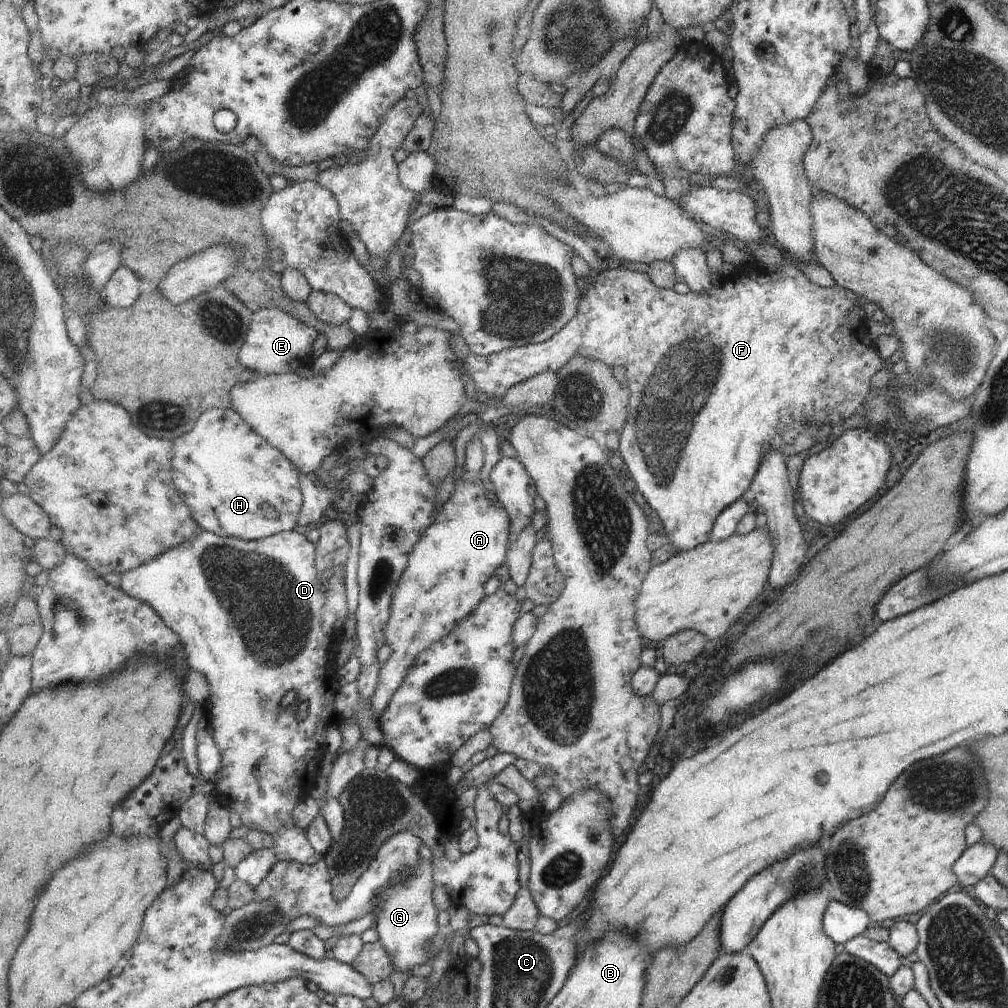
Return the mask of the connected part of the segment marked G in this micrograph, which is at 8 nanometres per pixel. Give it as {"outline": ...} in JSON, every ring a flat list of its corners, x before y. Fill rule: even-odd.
{"outline":[[421,860,421,866,415,870,415,876,411,880,407,880,403,886,393,886,389,890,385,890,385,894,381,894,377,898,377,906,374,910,377,916,375,922,375,931,381,944,385,946,387,954,393,960,395,971,403,974,409,972,413,966,427,964,429,962,431,949,431,940,439,933,439,924,437,924,437,916,439,910,433,902,433,888,435,888,435,868,433,862]]}

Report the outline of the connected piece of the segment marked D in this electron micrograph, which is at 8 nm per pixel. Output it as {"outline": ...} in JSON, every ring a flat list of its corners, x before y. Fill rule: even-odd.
{"outline":[[199,530,199,534,195,538,191,538,189,542,183,542,181,546,173,546,167,548,161,556,157,556,151,562,141,564,139,568,121,574,120,588,141,600,151,604,161,618,165,618,165,624,173,630,180,637,180,642,186,655,186,662,192,671,201,672,207,676,209,686,211,686,211,696,208,705,205,707,209,714,209,719,213,729,213,738,215,744,221,754,221,768,219,771,219,778,215,781,213,786,219,794,225,794,227,800,223,800,225,804,229,804,227,808,237,810,242,824,247,826,250,830,257,830,264,832,273,837,274,844,271,848,265,848,253,852,240,866,235,869,236,876,239,880,251,884,254,888,260,886,265,878,269,877,269,872,273,871,273,866,277,862,294,861,303,865,313,865,320,862,325,856,317,852,309,842,305,832,299,830,295,826,293,820,293,812,295,806,301,802,313,788,318,780,318,772,321,768,321,762,325,756,325,748,327,748,327,740,325,740,325,732,327,726,335,714,336,701,333,694,338,692,335,686,339,686,335,682,338,672,337,668,337,650,341,637,343,634,343,624,347,620,349,612,347,612,347,590,345,590,345,571,344,568,335,568,335,570,327,570,326,572,319,572,316,568,317,546,313,544,303,534,295,532,295,530,279,532,274,536,268,538,261,538,260,540,245,541,234,537,221,537,212,534,210,531],[297,690,297,697,295,703,290,706,283,706,283,698,289,691],[307,702,309,713,302,720,297,720,297,708]]}

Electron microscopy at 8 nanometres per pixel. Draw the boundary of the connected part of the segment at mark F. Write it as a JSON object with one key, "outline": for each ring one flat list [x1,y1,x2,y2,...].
{"outline":[[784,255,781,268,777,268,775,272,767,272,761,266,757,266,757,270,753,268,747,270,747,266,737,266,736,272,731,276,712,282,707,294,695,294,693,290,690,290,688,294,679,294,675,290,657,286,652,282,648,272,620,270,616,266,593,274,588,280,586,290,585,298,581,300,579,314,573,318,572,322,569,322,568,326,564,327,564,330,547,342,511,348,488,356,480,356,469,351,463,358,455,354,453,360,455,360,459,374,467,374,476,389,489,394,489,405,495,408,503,407,501,398,505,398,509,388,539,374,559,370,575,356,587,356,587,358,605,362,608,366,623,368,627,374,625,383,629,386,631,398,629,398,627,422,620,434,618,451,626,465,629,466,633,478,637,478,637,486,645,494,643,497,647,498,646,502,662,521,666,531,665,540,675,548,674,555,679,552,689,552,695,546,709,541,709,532,713,528,713,522,716,522,716,518,725,508,736,502,748,489,757,471,757,464,761,464,761,458,765,458,767,452,781,450,779,454,787,457,793,454,807,455,811,450,820,448,821,446,815,446,815,444,825,442,833,426,842,424,845,418,855,414,859,404,868,396,871,377,885,366,884,358,879,358,873,341,867,336,866,322,859,314,861,308,859,298,853,292,841,288,839,284,834,284,829,288,820,288,812,284,786,255]]}

